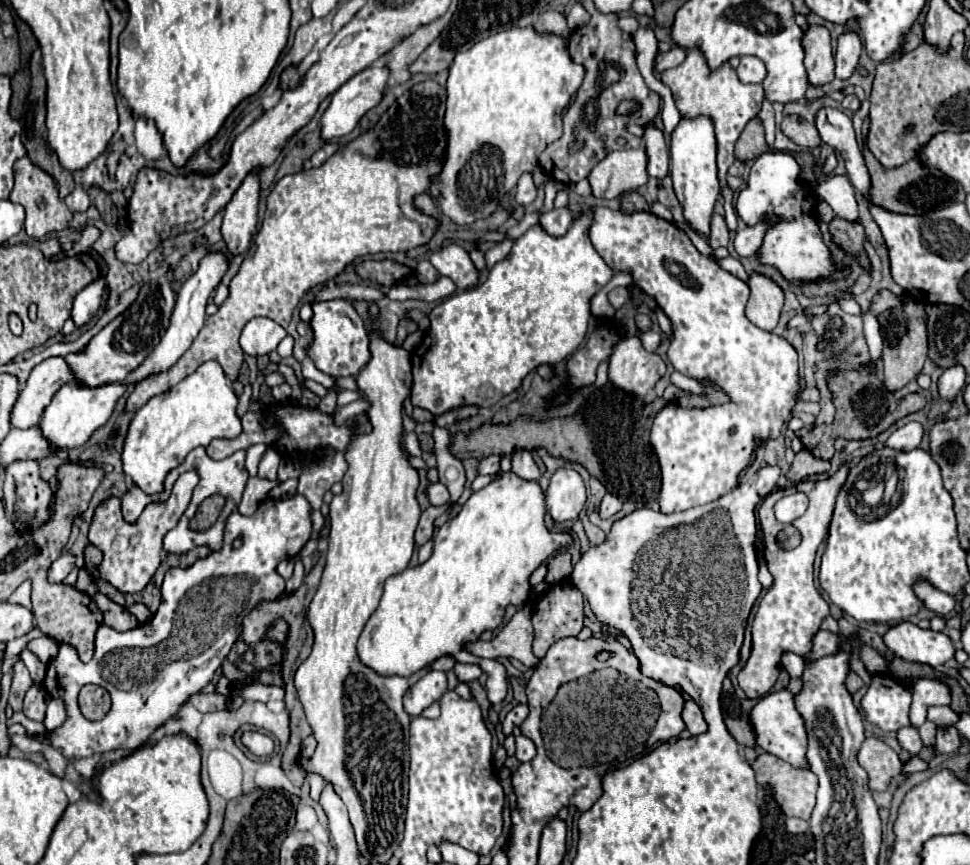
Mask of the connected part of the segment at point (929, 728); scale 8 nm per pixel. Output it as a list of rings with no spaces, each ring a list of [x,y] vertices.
[[[925,721],[921,727],[917,727],[921,741],[925,747],[933,747],[935,745],[935,733],[937,733],[937,725],[933,721]]]

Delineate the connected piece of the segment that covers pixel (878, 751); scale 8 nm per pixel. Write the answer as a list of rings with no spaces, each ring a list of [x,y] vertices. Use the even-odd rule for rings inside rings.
[[[875,737],[863,741],[859,749],[859,765],[869,775],[871,791],[885,791],[889,781],[901,773],[901,761],[897,753]]]

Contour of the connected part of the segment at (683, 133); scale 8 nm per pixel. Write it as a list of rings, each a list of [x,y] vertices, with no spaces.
[[[707,115],[697,117],[681,117],[677,127],[671,133],[671,177],[675,185],[675,193],[679,203],[683,205],[685,219],[703,235],[709,235],[709,221],[721,193],[721,185],[717,179],[717,141],[713,131],[713,121]]]

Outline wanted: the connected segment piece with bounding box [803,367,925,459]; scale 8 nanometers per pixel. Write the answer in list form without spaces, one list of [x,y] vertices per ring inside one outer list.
[[[869,367],[867,373],[865,373],[865,369],[837,373],[829,381],[829,391],[833,393],[833,403],[835,403],[835,409],[837,409],[833,425],[815,427],[809,435],[803,437],[803,445],[819,459],[831,459],[833,441],[837,437],[843,437],[843,439],[871,439],[871,437],[877,437],[879,433],[889,429],[901,417],[905,417],[909,413],[915,413],[915,411],[925,407],[925,397],[923,395],[909,395],[909,397],[903,399],[903,409],[899,409],[901,401],[897,401],[893,397],[893,393],[883,389],[879,377],[875,377],[873,367]]]

